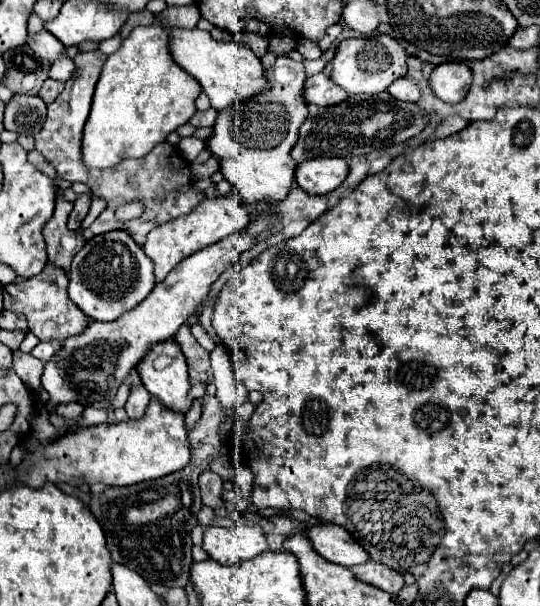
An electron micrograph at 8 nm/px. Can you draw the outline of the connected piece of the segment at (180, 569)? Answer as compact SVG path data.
M202 396L202 416L192 432L188 432L192 444L192 462L174 476L154 480L154 484L136 484L134 488L108 488L102 494L94 494L90 510L104 528L108 550L112 560L138 572L144 580L162 586L184 588L192 568L192 540L190 530L198 524L196 514L202 508L198 476L206 466L226 454L226 444L220 438L220 426L226 420L226 408L216 396Z

